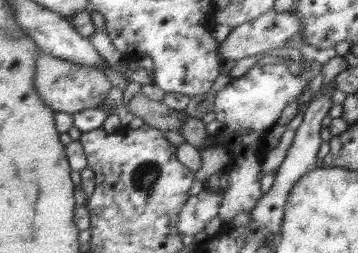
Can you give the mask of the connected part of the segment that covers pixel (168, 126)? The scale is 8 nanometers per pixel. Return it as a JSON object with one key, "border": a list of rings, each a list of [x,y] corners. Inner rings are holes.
{"border":[[[141,92],[136,93],[127,102],[126,109],[133,116],[139,117],[144,124],[163,132],[168,130],[181,132],[185,117],[189,117],[185,110],[171,109],[163,101],[153,101]]]}

